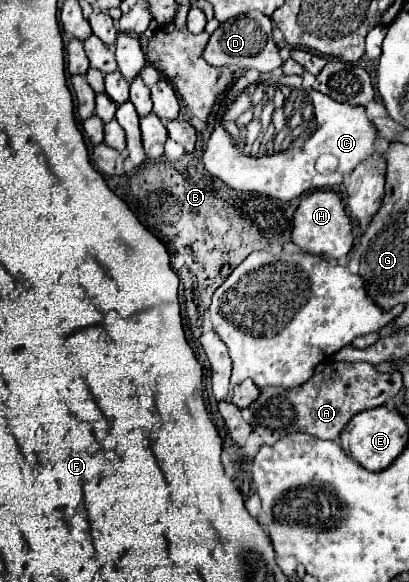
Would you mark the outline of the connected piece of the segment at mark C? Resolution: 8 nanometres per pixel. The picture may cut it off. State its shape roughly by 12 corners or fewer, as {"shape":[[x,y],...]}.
{"shape":[[307,91],[313,125],[287,151],[237,151],[220,118],[205,169],[235,191],[293,201],[335,189],[377,131],[365,107]]}

